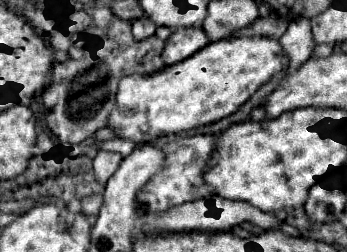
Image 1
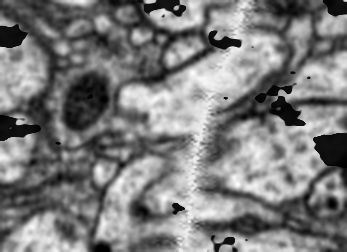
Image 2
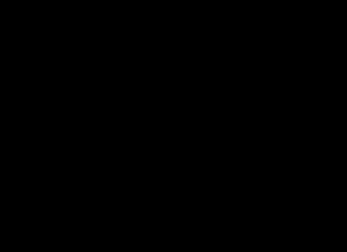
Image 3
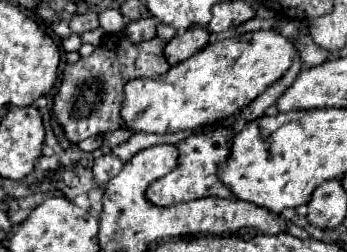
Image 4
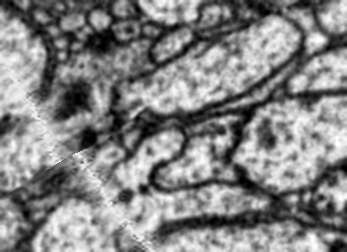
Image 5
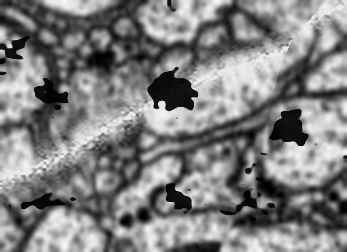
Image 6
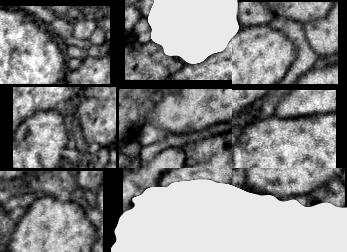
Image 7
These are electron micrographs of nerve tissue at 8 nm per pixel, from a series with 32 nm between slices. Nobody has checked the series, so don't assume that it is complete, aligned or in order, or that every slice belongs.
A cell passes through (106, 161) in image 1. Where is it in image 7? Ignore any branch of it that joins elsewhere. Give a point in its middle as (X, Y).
(90, 178)

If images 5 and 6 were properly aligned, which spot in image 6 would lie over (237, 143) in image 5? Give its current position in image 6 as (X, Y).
(235, 169)

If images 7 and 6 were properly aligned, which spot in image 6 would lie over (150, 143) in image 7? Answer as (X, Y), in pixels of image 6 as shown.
(149, 148)

